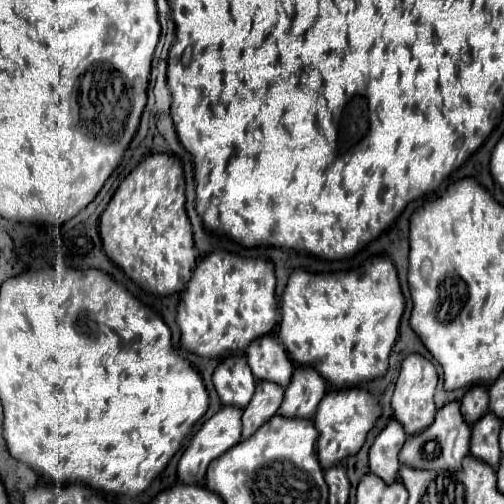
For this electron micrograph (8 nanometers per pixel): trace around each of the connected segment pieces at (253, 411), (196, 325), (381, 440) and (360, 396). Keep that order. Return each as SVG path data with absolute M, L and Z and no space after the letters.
M256 382L256 392L242 414L242 440L250 438L264 422L268 422L282 404L284 390L274 382Z
M214 250L202 258L184 290L184 304L178 304L178 328L182 346L202 358L222 358L224 352L244 352L254 338L266 336L276 324L276 298L274 298L274 266L262 258L242 258L226 250Z
M390 420L388 426L378 434L370 448L370 472L382 478L386 484L392 484L398 480L398 468L400 468L400 450L406 442L406 432L400 426L400 422Z
M348 388L348 390L328 392L326 398L322 398L322 402L318 404L318 410L314 416L314 426L320 434L316 442L318 460L322 462L324 470L328 470L330 466L342 464L348 456L356 456L380 416L382 416L382 404L368 390Z

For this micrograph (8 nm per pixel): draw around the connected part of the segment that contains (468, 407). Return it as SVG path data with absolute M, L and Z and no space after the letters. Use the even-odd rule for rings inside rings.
M472 386L464 398L460 400L460 410L462 416L468 424L478 422L478 418L482 418L482 414L488 412L488 392L484 386Z

